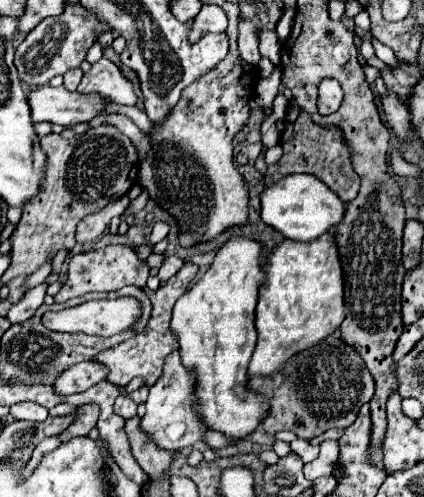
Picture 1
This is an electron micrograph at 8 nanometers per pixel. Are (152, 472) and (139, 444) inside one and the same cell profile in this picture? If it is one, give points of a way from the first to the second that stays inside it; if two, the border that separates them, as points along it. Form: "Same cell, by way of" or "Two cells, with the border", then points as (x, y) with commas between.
Same cell, by way of (142, 458)

